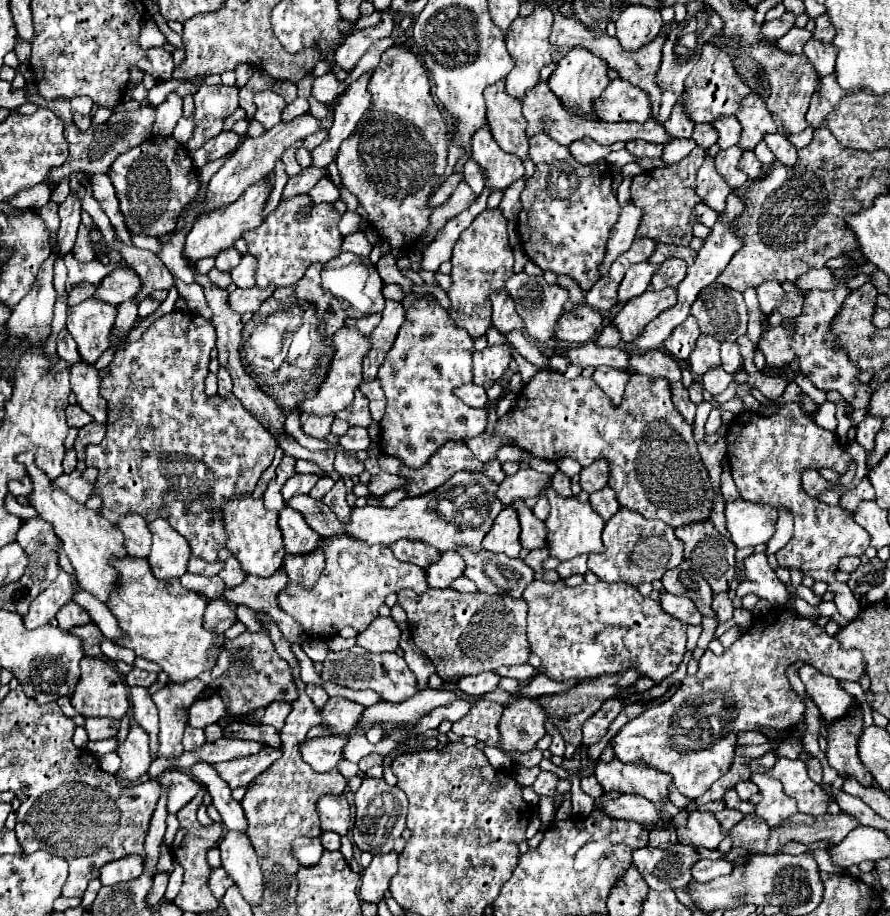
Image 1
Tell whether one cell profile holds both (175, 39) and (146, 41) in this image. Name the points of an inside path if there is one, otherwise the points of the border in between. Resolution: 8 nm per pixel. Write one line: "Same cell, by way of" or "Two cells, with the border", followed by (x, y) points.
Two cells, with the border (151, 17), (156, 22), (156, 25), (158, 25), (160, 31), (166, 37), (168, 43)

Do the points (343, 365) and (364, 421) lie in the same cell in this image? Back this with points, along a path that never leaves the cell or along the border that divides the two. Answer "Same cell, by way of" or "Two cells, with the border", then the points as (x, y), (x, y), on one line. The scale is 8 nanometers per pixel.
Two cells, with the border (336, 414), (352, 403), (354, 392), (358, 388)

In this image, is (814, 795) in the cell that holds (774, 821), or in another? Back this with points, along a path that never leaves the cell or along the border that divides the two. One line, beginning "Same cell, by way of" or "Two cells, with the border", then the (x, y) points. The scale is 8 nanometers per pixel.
Two cells, with the border (768, 774), (778, 779), (785, 793), (795, 799), (798, 812)

